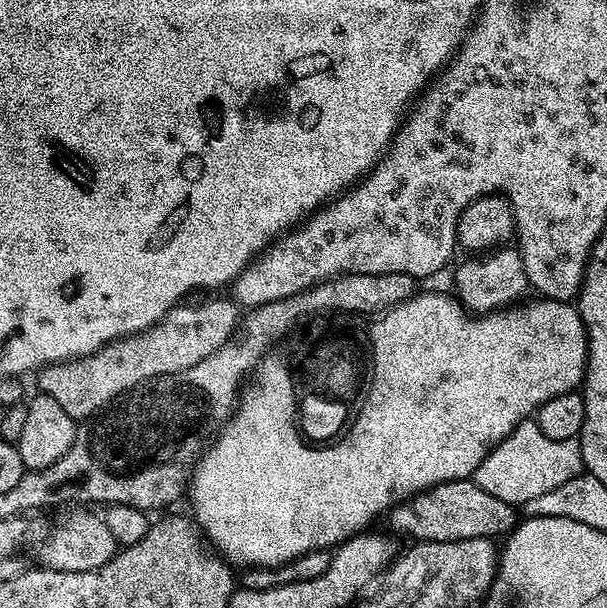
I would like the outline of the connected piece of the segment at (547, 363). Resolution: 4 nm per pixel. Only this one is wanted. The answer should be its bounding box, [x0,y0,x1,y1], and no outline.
[187,291,589,569]

